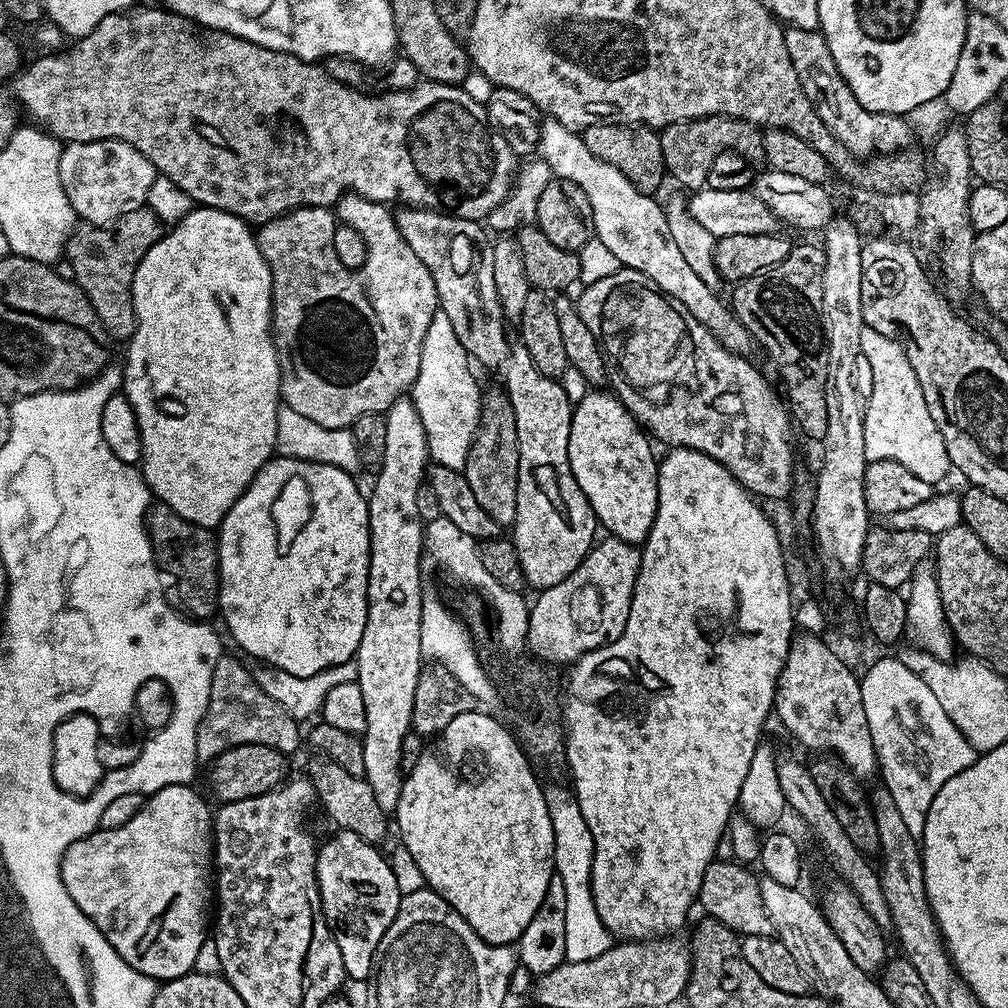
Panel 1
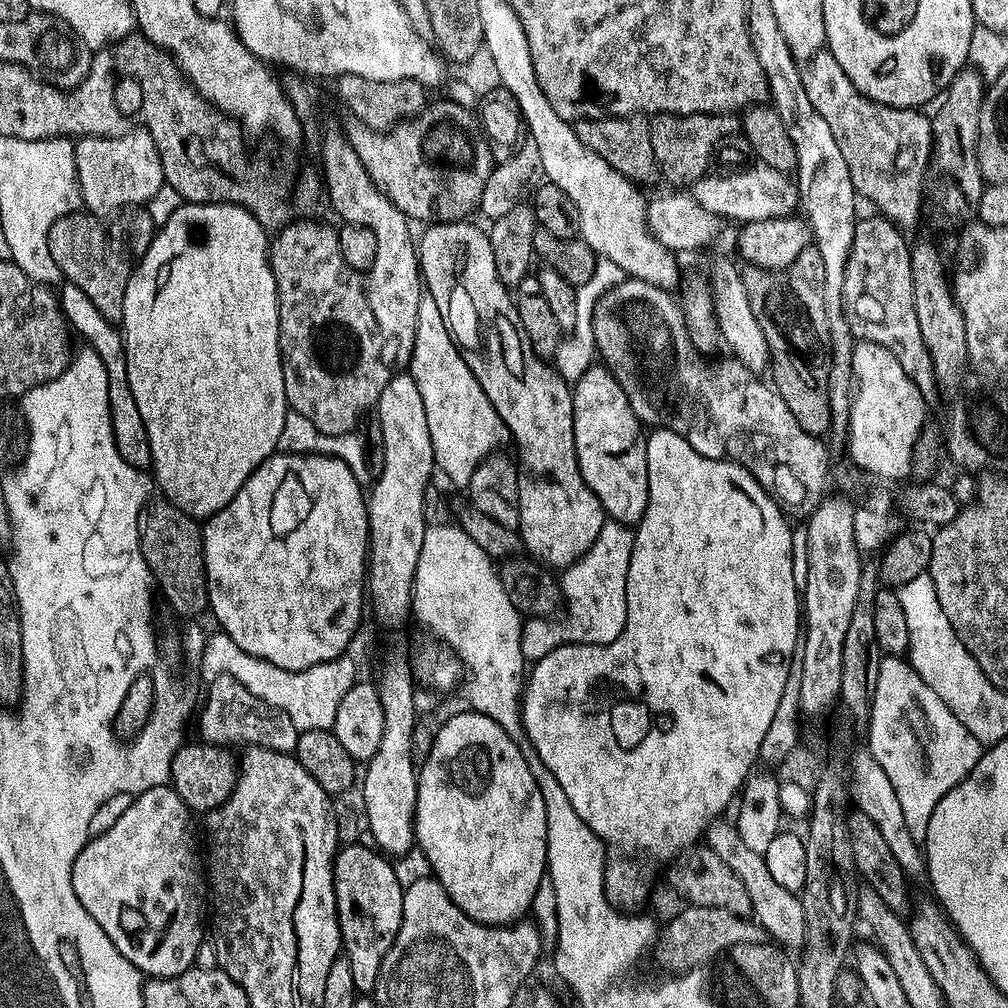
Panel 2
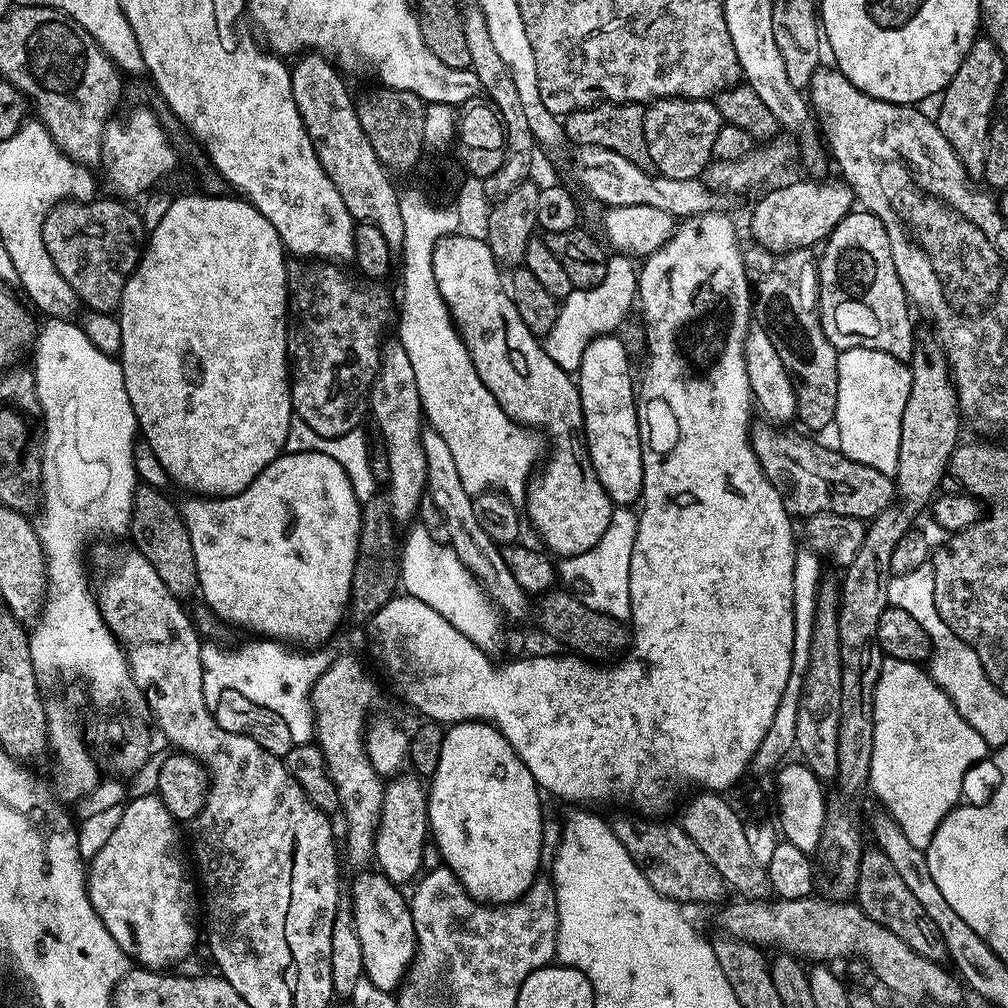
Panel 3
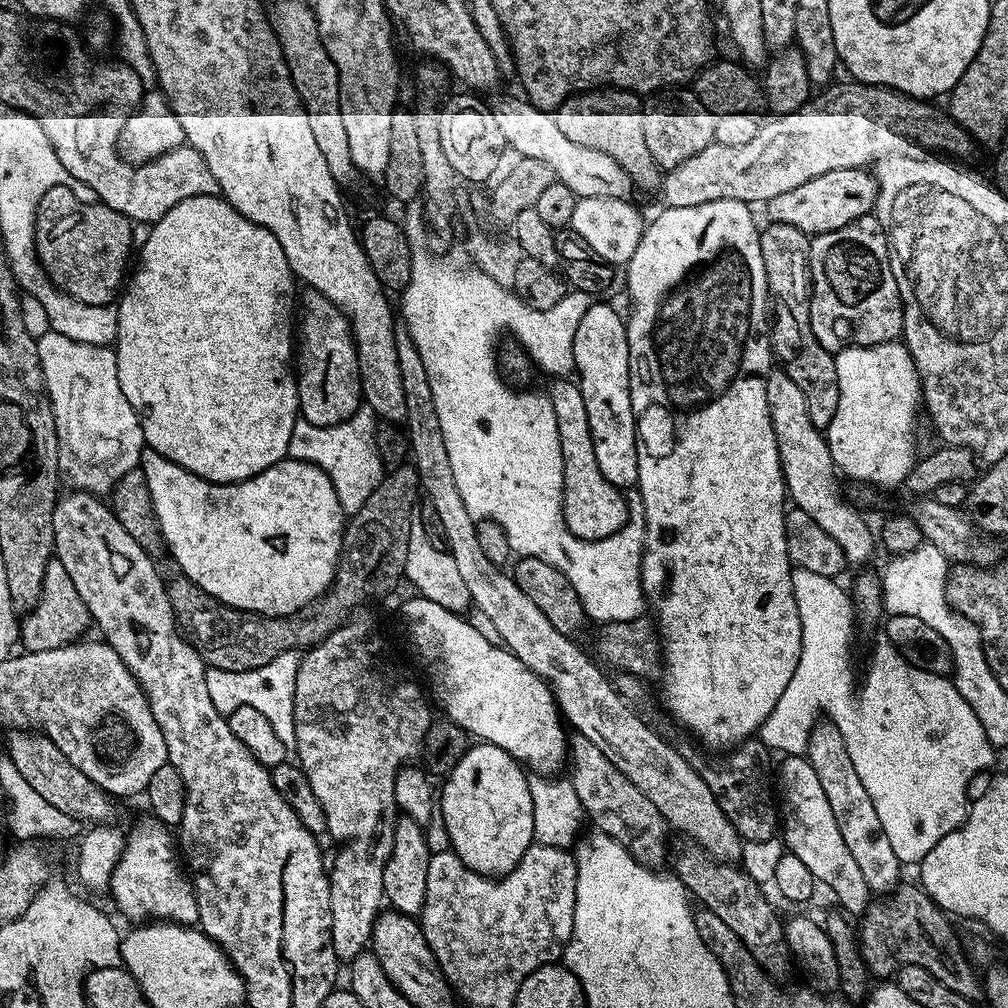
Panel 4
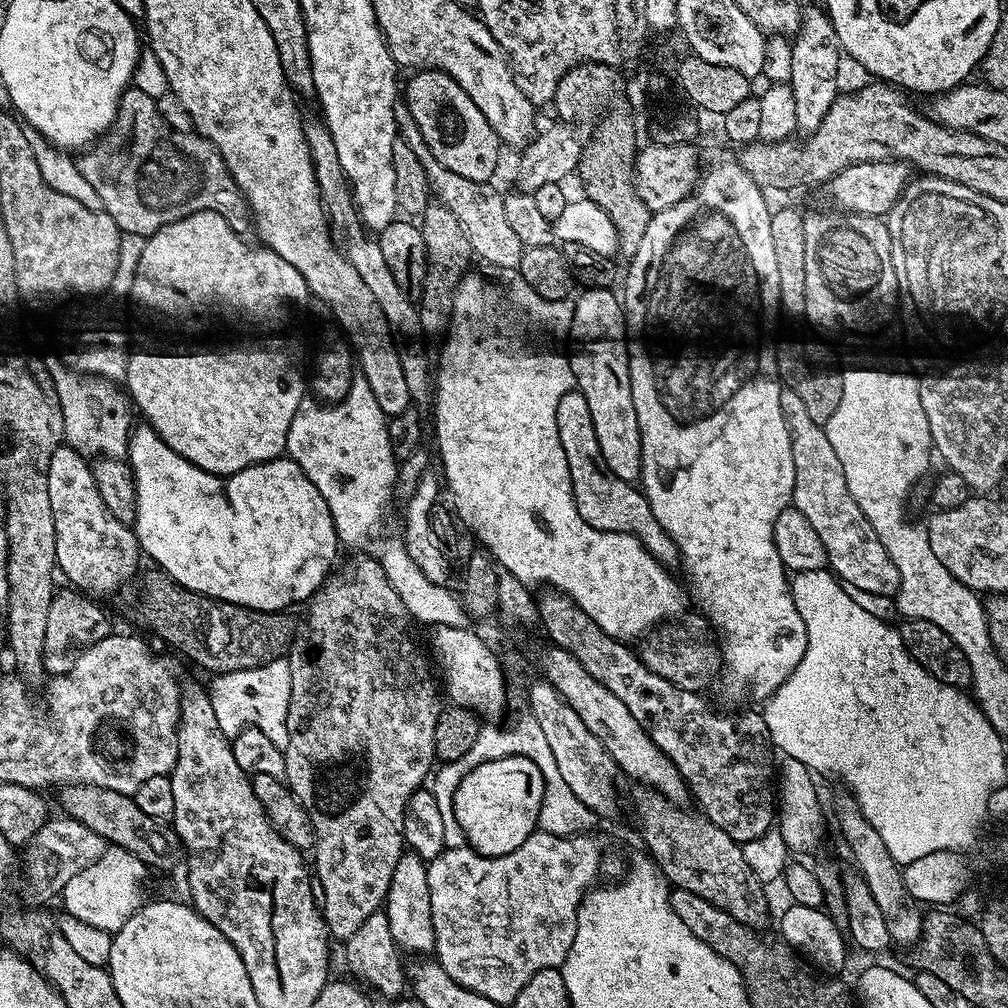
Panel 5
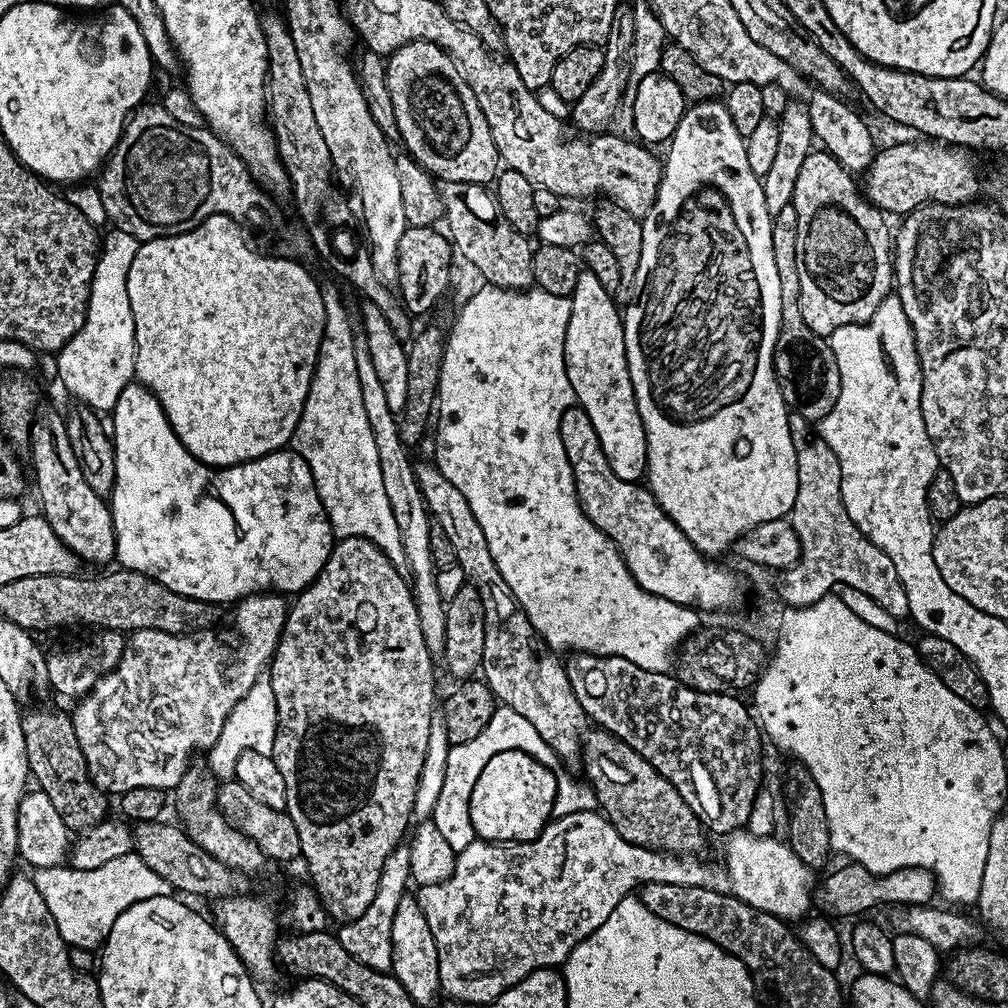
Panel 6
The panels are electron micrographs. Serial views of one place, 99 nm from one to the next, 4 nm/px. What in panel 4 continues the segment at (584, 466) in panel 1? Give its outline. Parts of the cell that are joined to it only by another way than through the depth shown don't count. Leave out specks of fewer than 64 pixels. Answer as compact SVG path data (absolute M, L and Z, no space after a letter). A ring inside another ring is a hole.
M594 302L586 314L582 317L582 322L578 324L577 333L574 334L573 342L573 362L575 364L575 371L580 374L578 383L580 386L580 393L586 402L586 418L590 422L590 434L594 438L594 458L598 458L598 466L602 470L602 474L610 481L614 487L621 490L628 490L636 484L638 478L638 454L636 453L636 415L632 409L632 399L630 398L630 378L628 377L628 330L626 327L626 320L623 315L619 316L614 309L608 304L599 304Z

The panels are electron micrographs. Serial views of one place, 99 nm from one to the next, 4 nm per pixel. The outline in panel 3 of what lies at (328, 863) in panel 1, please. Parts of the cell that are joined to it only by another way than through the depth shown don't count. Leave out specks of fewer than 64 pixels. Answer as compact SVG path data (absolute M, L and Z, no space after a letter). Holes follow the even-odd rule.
M363 871L352 886L353 898L350 901L352 909L352 921L358 930L358 942L362 942L362 966L364 967L364 976L374 986L380 990L395 993L399 989L402 981L409 975L412 958L416 955L416 935L414 934L414 918L412 909L406 896L403 896L401 889L390 883L390 881L381 876L379 871Z

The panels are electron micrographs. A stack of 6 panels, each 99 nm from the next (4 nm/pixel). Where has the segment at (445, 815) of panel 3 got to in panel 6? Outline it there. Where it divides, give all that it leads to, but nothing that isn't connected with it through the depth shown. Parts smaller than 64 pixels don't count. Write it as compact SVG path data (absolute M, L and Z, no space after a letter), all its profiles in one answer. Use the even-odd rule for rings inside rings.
M506 750L494 754L490 762L482 769L478 782L474 782L474 794L470 794L471 821L474 830L481 840L493 842L519 842L532 840L553 819L552 807L554 806L557 786L557 773L551 767L541 764L536 758L526 752Z

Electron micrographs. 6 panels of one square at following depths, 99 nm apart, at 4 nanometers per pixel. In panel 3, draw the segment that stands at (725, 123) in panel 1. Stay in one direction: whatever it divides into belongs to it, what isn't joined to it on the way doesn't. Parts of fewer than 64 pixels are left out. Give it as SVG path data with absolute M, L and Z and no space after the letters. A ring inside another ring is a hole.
M676 97L651 101L645 107L643 128L657 175L679 181L699 179L713 159L714 139L723 125L715 101Z

